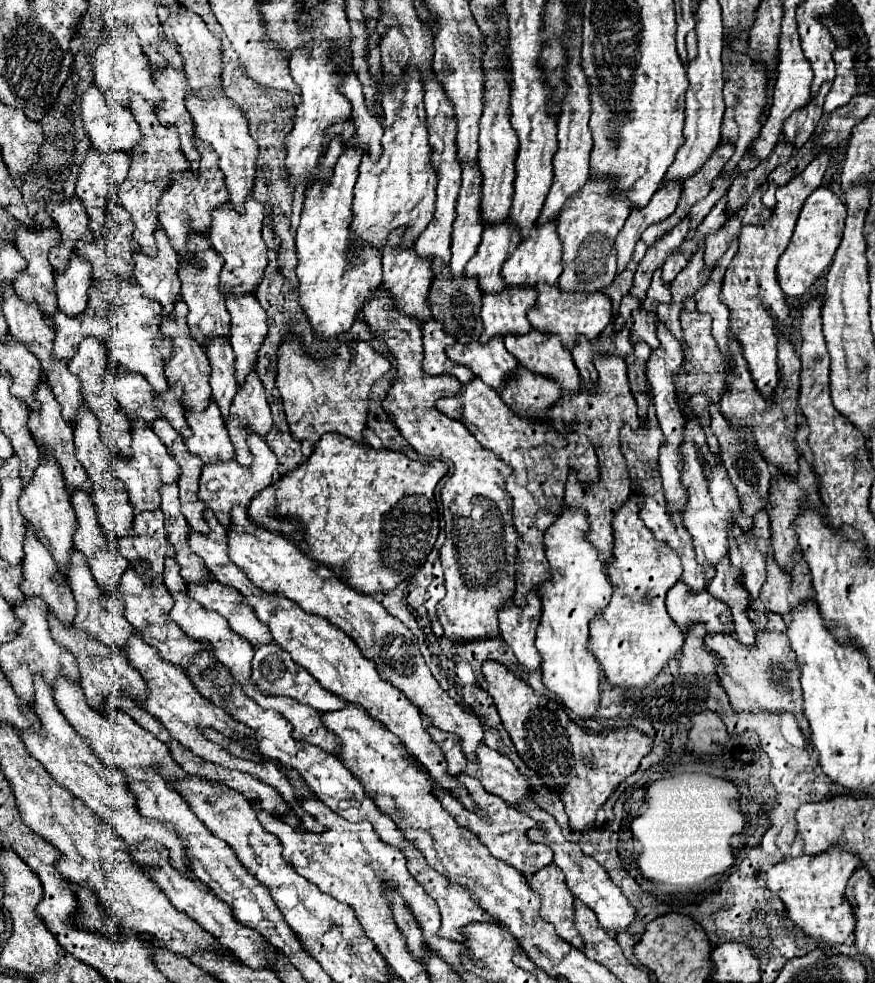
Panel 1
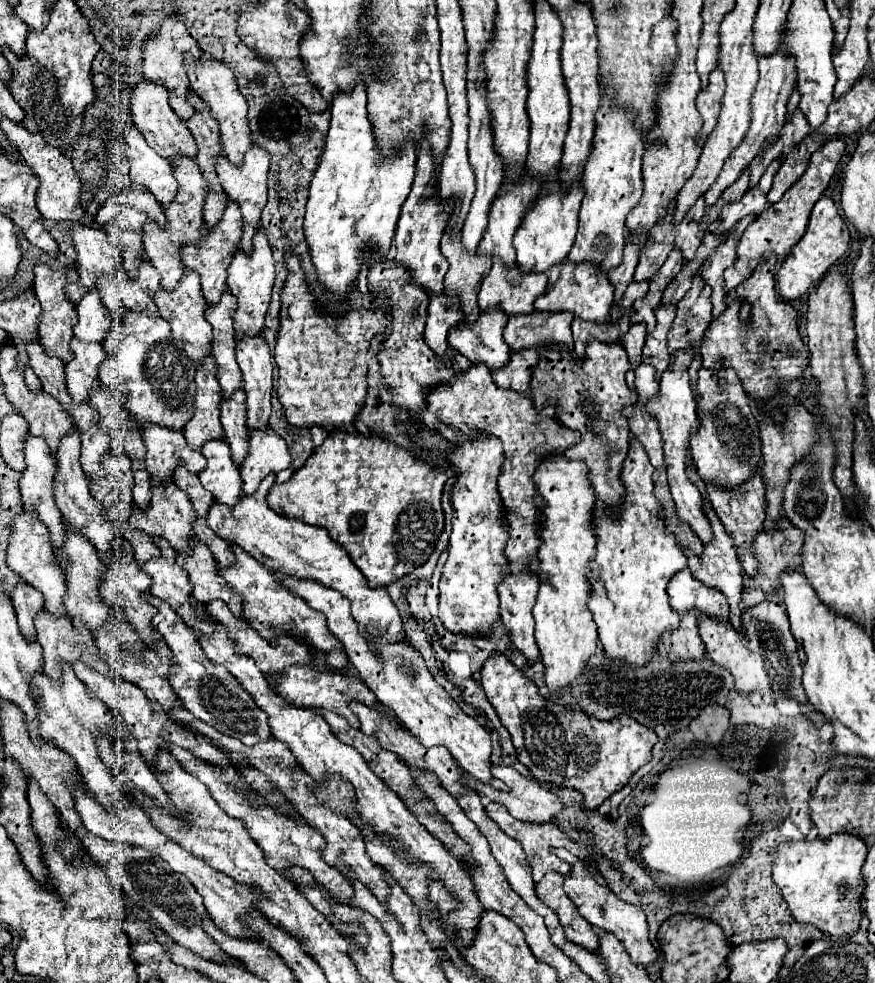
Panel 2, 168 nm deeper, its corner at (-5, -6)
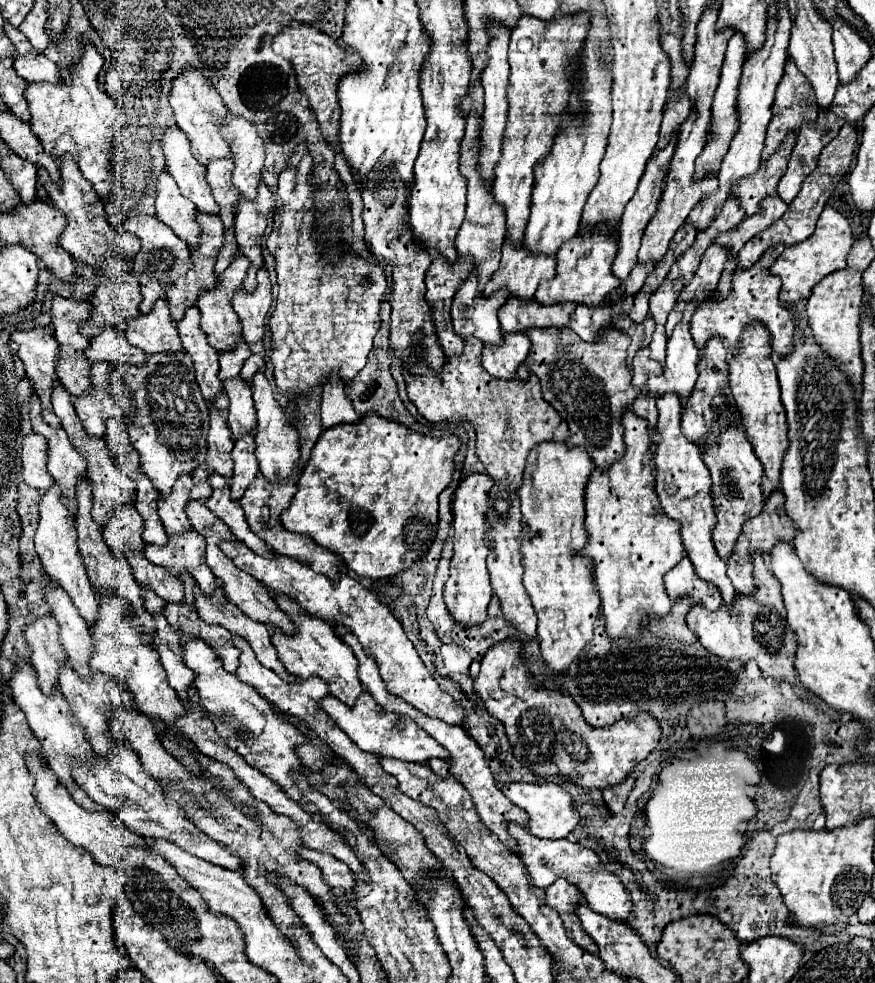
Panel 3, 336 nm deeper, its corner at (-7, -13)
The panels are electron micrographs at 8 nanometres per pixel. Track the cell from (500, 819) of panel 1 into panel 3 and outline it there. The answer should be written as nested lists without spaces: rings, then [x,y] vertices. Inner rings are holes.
[[[516,822],[508,824],[508,832],[518,842],[520,858],[522,858],[532,882],[538,888],[548,888],[556,878],[566,878],[570,884],[574,884],[582,892],[582,896],[586,898],[586,902],[592,910],[604,912],[604,916],[612,916],[614,920],[624,920],[624,922],[628,920],[630,910],[632,910],[630,896],[628,896],[624,884],[620,882],[620,878],[614,876],[612,872],[608,872],[600,864],[594,850],[584,848],[584,846],[580,846],[576,842],[570,842],[566,838],[562,838],[562,840],[544,840],[544,838],[532,836],[524,826],[520,826]]]

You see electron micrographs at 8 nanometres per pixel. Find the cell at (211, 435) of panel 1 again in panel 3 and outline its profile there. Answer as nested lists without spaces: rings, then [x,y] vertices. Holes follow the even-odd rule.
[[[212,472],[210,478],[210,484],[212,484],[212,496],[206,500],[206,506],[216,514],[220,516],[220,520],[232,530],[232,534],[242,540],[244,544],[248,544],[248,548],[252,548],[254,552],[262,554],[262,556],[270,556],[270,548],[264,544],[264,540],[260,540],[248,526],[246,522],[246,516],[240,508],[240,502],[234,500],[230,496],[230,484],[224,476]]]

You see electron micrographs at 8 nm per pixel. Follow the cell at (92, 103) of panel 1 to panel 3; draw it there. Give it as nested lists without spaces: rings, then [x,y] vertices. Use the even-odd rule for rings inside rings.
[[[162,172],[156,178],[156,216],[176,230],[176,234],[190,246],[198,244],[194,214],[196,206],[180,194],[174,178],[168,172]]]

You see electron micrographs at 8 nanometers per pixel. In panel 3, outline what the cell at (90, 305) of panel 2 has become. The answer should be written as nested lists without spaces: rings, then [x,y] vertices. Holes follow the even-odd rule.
[[[106,324],[84,350],[84,356],[90,362],[104,360],[110,364],[136,364],[140,366],[146,360],[146,352],[134,348],[122,334],[118,334],[110,324]]]

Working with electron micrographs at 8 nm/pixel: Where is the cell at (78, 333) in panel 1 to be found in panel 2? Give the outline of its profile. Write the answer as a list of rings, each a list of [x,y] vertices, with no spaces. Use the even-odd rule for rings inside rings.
[[[72,339],[72,351],[76,359],[66,363],[66,385],[68,393],[78,403],[88,403],[88,397],[94,389],[100,389],[98,383],[98,365],[104,361],[106,351],[102,343],[84,343]]]

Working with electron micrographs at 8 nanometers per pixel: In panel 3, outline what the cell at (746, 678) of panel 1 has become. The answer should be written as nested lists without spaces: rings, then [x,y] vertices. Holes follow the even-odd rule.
[[[756,554],[754,558],[754,582],[758,586],[758,592],[754,596],[738,594],[732,610],[722,606],[716,612],[710,612],[704,606],[694,606],[692,612],[688,612],[688,628],[692,628],[702,646],[706,646],[712,654],[720,656],[722,660],[738,660],[742,664],[754,660],[764,676],[770,676],[776,682],[786,680],[788,684],[796,684],[798,676],[792,664],[796,640],[792,636],[792,628],[786,622],[786,608],[782,604],[780,582],[766,568],[764,558],[760,554]]]

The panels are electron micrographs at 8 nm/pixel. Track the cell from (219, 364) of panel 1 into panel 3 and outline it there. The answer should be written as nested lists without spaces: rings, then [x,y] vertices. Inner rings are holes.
[[[244,432],[240,434],[238,440],[234,440],[234,450],[232,450],[232,460],[234,460],[234,474],[230,478],[230,490],[232,498],[240,498],[244,494],[244,488],[256,478],[258,474],[258,460],[254,456],[254,438],[252,434]]]

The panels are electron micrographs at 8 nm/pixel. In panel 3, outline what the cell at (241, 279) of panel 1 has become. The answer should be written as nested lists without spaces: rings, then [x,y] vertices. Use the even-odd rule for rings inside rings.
[[[266,266],[258,270],[256,290],[246,292],[244,288],[238,288],[232,300],[234,310],[242,322],[244,340],[248,342],[252,352],[242,366],[242,378],[246,382],[250,382],[258,370],[264,370],[264,326],[266,326],[266,314],[268,314],[270,302],[272,302],[270,274]]]

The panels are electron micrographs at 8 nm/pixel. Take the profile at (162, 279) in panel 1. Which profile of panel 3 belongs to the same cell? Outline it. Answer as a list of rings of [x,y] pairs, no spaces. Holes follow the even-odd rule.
[[[188,306],[184,318],[176,322],[176,328],[184,350],[192,356],[196,382],[206,400],[210,400],[212,396],[216,396],[218,390],[222,390],[222,384],[218,380],[218,352],[208,344],[208,336],[200,328],[198,306]]]

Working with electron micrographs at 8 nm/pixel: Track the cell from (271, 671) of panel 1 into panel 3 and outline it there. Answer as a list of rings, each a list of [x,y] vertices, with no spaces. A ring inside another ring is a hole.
[[[362,692],[356,698],[354,706],[344,704],[332,694],[326,694],[318,706],[356,742],[360,750],[366,750],[378,756],[400,758],[406,762],[420,762],[420,764],[424,764],[428,758],[448,758],[448,752],[436,740],[432,740],[432,736],[428,736],[412,718],[386,712],[376,704],[376,700],[368,692]]]

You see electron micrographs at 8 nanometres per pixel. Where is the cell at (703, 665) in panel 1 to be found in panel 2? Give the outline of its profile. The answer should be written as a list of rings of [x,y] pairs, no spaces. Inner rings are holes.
[[[696,609],[686,611],[680,615],[678,629],[670,631],[670,659],[698,659],[704,653],[704,645],[698,633],[698,617],[700,613]]]

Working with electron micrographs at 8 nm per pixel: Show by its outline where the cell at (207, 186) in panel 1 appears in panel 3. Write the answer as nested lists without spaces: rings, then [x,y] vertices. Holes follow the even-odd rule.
[[[238,252],[238,256],[232,260],[232,264],[218,276],[216,280],[216,286],[212,290],[202,290],[200,292],[200,298],[198,298],[198,308],[202,312],[202,322],[200,322],[200,328],[208,334],[208,340],[210,344],[222,352],[224,348],[232,348],[232,344],[236,342],[236,336],[240,336],[242,332],[242,326],[240,326],[240,320],[238,320],[238,314],[234,312],[232,308],[232,298],[234,298],[234,292],[236,288],[242,286],[242,280],[246,276],[246,270],[248,270],[248,260],[244,260],[244,254]]]

